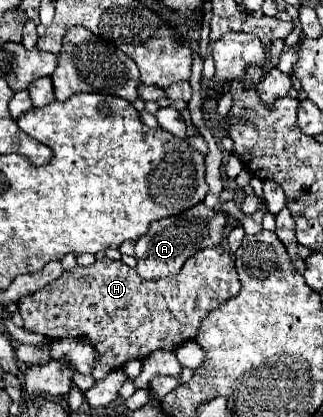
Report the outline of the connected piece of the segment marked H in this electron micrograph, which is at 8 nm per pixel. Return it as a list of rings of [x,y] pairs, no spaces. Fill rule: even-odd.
[[[207,247],[197,251],[197,255],[189,257],[177,277],[163,277],[161,281],[149,281],[143,279],[135,269],[127,267],[123,261],[111,261],[101,259],[95,261],[89,267],[77,267],[73,271],[63,271],[63,275],[43,287],[37,293],[25,295],[19,299],[19,313],[25,321],[25,329],[31,333],[41,333],[49,339],[65,339],[65,337],[77,337],[85,339],[95,347],[95,367],[93,377],[103,379],[109,371],[121,369],[129,359],[145,359],[157,349],[169,349],[175,351],[183,343],[191,341],[201,321],[219,305],[229,301],[239,293],[239,277],[235,271],[235,263],[229,257],[227,249]]]

